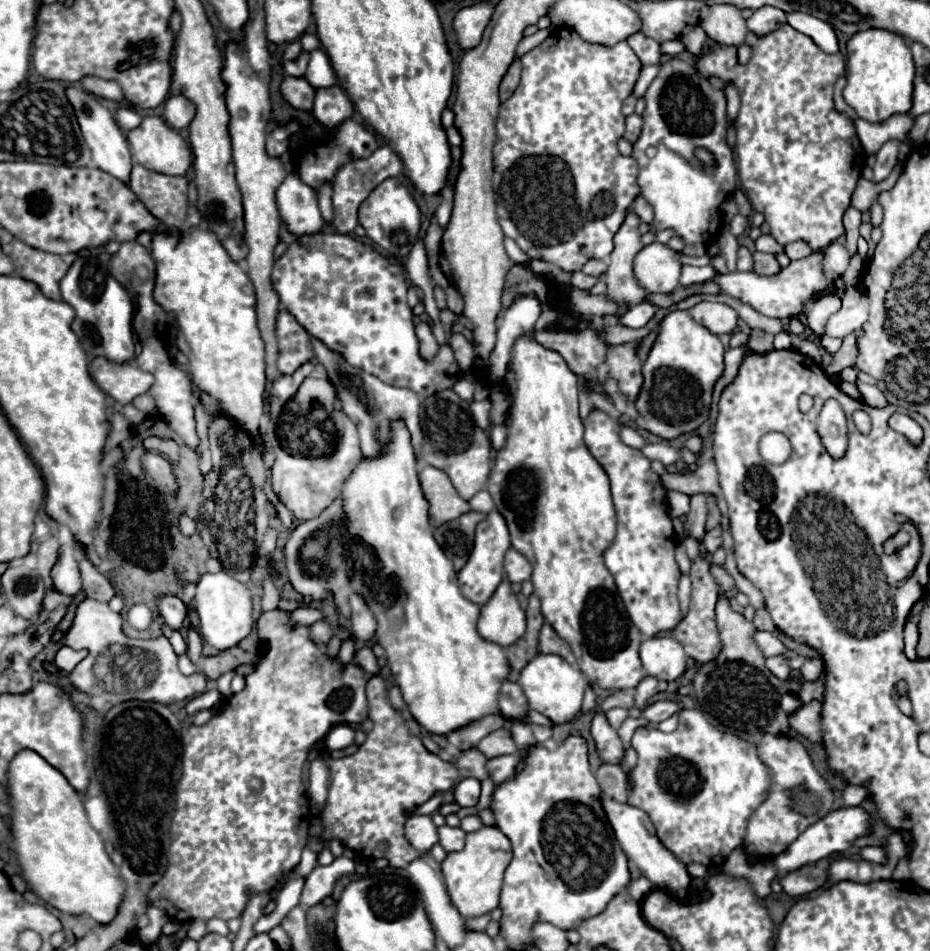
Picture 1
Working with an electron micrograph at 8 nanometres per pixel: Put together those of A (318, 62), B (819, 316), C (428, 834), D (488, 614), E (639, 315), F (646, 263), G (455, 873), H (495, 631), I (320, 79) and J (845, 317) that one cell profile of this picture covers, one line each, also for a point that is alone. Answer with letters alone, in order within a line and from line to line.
A I
B
C
D H
E
F
G
J

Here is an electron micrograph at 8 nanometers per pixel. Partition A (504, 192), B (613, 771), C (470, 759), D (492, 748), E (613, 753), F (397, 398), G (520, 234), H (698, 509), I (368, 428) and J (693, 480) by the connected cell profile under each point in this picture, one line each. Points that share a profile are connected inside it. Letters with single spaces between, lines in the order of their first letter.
A G
B
C
D
E
F I
H
J

